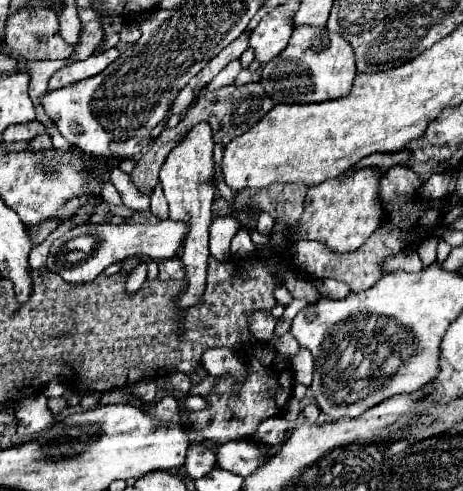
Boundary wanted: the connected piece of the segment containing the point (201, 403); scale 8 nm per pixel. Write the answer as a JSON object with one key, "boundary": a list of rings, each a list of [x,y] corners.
{"boundary":[[[189,395],[185,398],[184,407],[189,410],[199,411],[207,408],[206,399],[200,395]]]}

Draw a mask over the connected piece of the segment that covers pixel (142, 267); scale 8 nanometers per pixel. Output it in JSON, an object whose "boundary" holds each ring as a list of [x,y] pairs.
{"boundary":[[[141,260],[141,262],[131,270],[131,274],[129,274],[127,290],[129,290],[129,292],[135,292],[135,290],[145,282],[145,278],[147,278],[147,262]]]}

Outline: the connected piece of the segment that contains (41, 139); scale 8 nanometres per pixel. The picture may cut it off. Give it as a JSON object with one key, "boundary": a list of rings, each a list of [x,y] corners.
{"boundary":[[[39,134],[39,136],[35,136],[35,138],[27,144],[27,150],[29,150],[29,152],[43,152],[43,148],[49,148],[49,146],[51,146],[49,134]]]}

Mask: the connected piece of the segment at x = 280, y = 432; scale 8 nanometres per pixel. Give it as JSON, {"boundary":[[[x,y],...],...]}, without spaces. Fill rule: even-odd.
{"boundary":[[[271,416],[271,418],[261,422],[261,426],[257,428],[253,439],[267,442],[267,444],[281,444],[285,440],[285,430],[287,428],[289,426],[281,416]]]}

